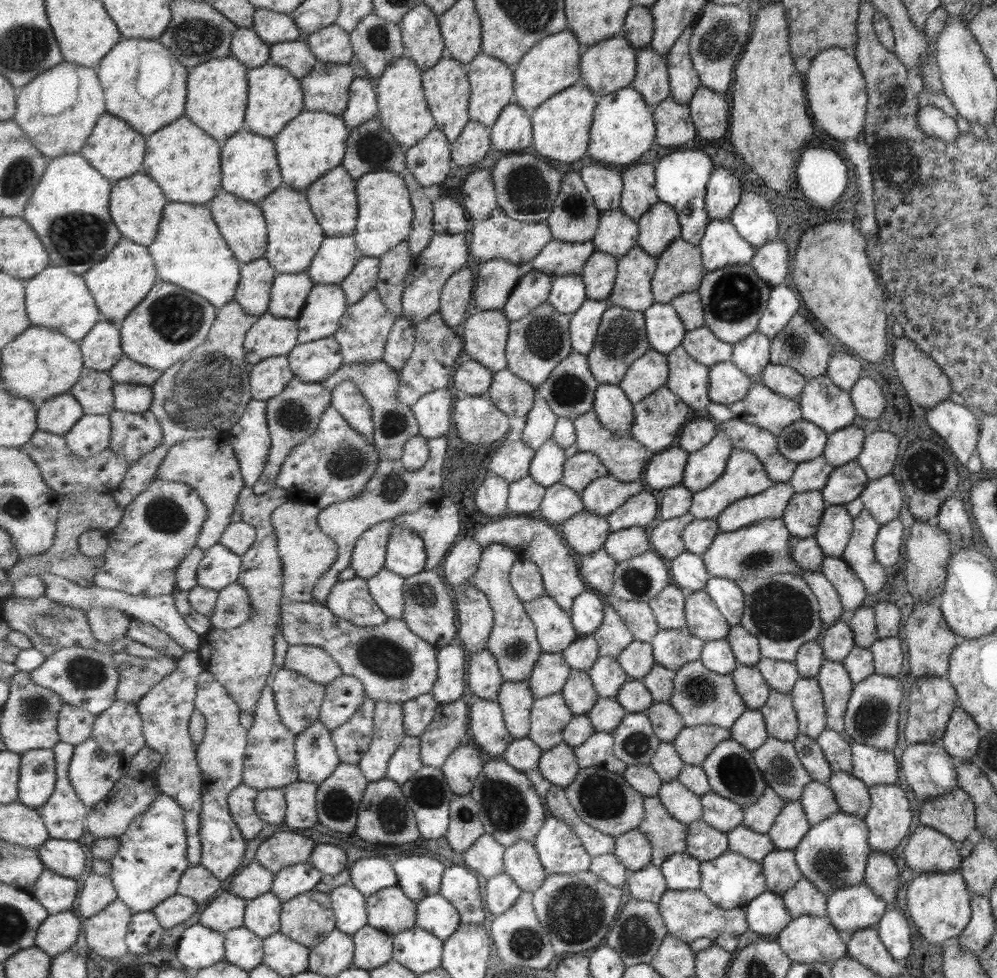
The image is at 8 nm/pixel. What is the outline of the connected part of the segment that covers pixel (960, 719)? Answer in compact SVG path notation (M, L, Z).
M956 705L946 722L939 745L956 763L970 761L981 739L977 732L979 727L973 719Z

